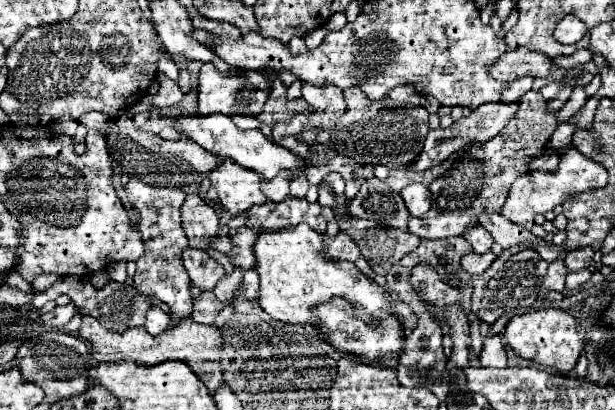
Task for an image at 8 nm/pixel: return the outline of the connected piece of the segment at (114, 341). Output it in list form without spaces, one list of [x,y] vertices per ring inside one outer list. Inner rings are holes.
[[[83,317],[83,323],[79,327],[81,339],[85,339],[91,345],[91,355],[97,363],[103,361],[117,361],[117,359],[127,359],[127,361],[139,361],[141,365],[157,365],[159,361],[169,361],[169,359],[179,359],[187,361],[195,373],[199,373],[199,379],[207,385],[207,389],[213,393],[221,381],[221,349],[223,349],[223,331],[215,325],[201,325],[191,319],[183,319],[177,325],[167,327],[161,335],[153,337],[147,333],[145,327],[133,327],[125,329],[123,333],[109,331],[97,323],[93,317]]]

